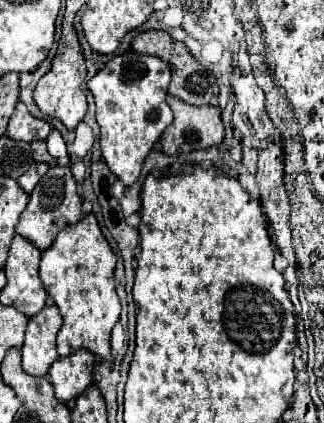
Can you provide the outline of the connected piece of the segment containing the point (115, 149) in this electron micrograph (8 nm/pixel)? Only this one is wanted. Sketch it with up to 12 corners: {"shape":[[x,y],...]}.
{"shape":[[127,51],[97,71],[107,167],[129,187],[173,113],[171,67]]}

